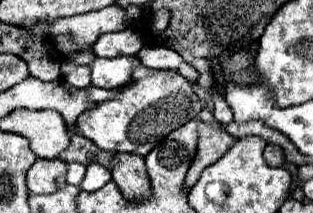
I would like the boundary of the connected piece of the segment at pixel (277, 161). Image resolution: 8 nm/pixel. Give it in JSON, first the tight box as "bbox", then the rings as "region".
{"bbox":[263,146,285,166],"region":[[[267,146],[263,152],[263,158],[269,166],[283,166],[283,162],[285,162],[283,150],[279,146]]]}

